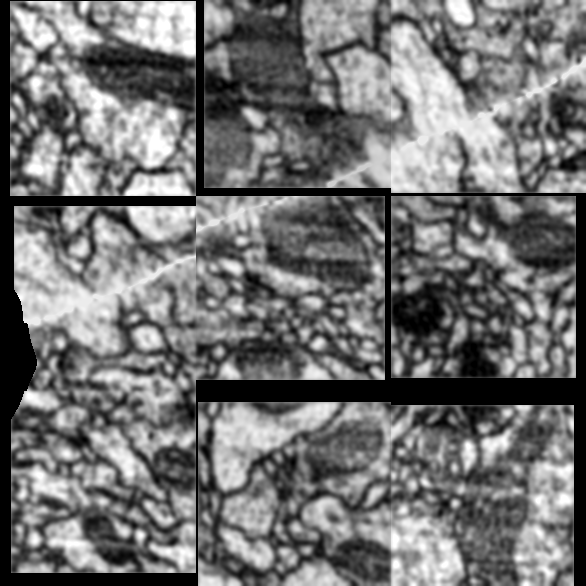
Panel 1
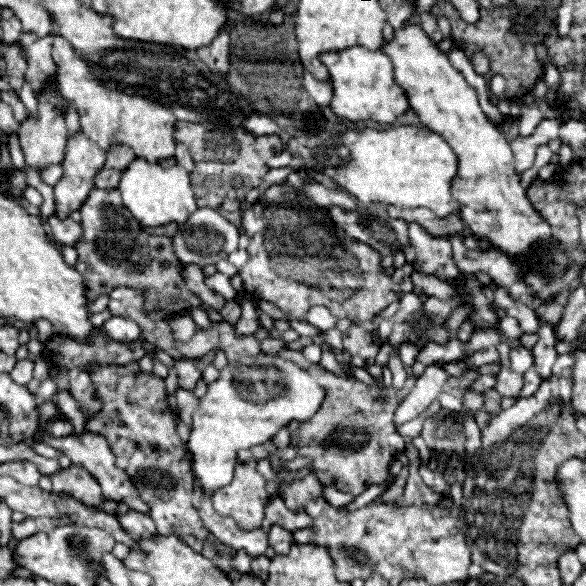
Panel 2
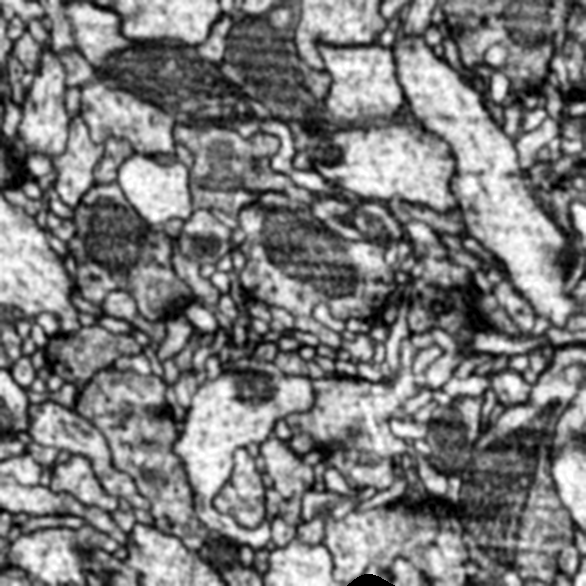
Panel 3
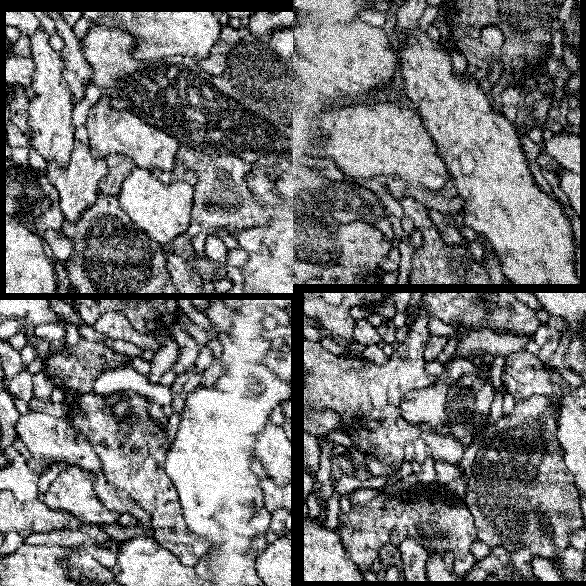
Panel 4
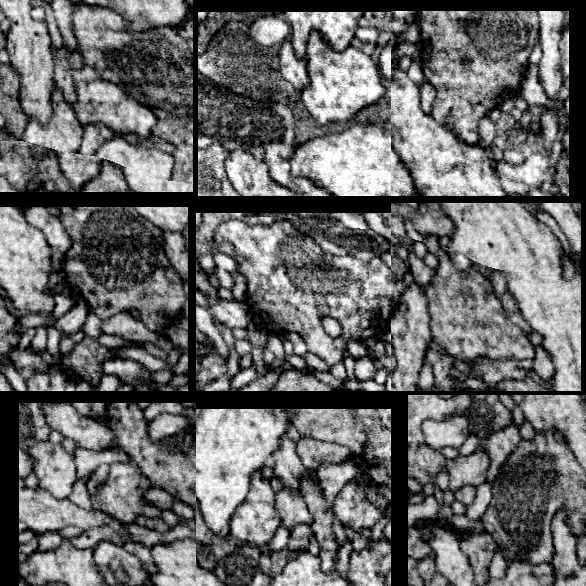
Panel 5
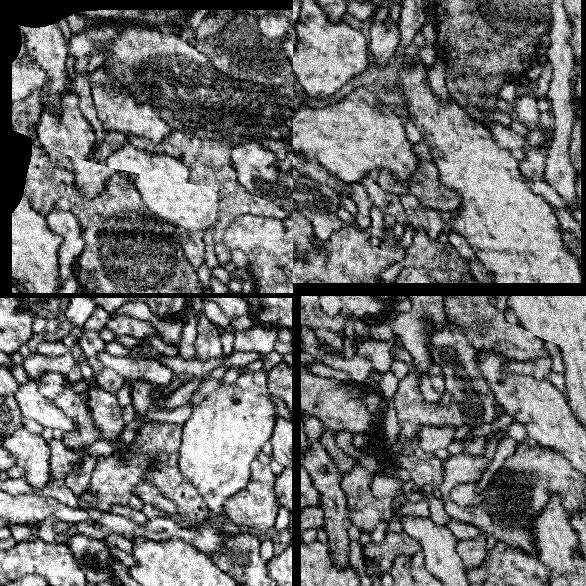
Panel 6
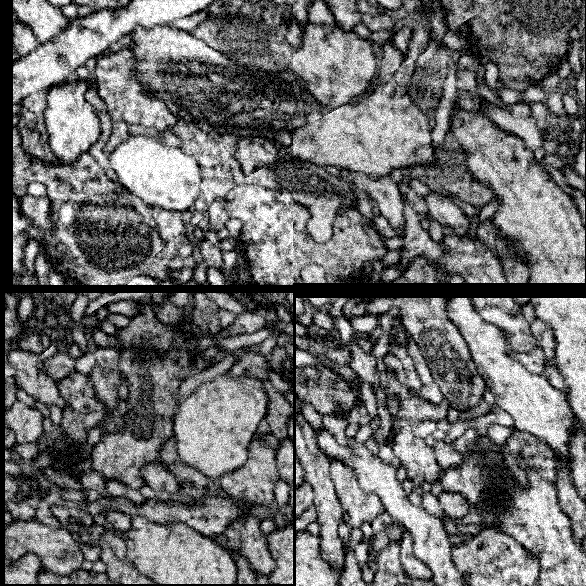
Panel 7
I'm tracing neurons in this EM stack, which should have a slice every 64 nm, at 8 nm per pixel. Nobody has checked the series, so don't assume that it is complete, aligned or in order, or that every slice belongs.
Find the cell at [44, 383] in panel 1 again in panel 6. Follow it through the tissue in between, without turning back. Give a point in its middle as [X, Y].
[51, 384]

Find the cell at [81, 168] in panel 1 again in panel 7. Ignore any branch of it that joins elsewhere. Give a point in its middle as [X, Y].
[72, 128]

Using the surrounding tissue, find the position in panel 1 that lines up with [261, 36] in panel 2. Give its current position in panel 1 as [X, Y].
[262, 31]

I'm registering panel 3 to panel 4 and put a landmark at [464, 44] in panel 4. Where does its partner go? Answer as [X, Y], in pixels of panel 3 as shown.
[469, 63]

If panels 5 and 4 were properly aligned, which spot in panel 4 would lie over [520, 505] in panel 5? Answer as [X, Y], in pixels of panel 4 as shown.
[500, 483]

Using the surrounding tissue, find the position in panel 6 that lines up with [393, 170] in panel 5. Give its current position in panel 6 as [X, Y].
[405, 145]

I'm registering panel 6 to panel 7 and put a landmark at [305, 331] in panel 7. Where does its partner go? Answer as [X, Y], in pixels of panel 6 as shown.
[317, 341]

